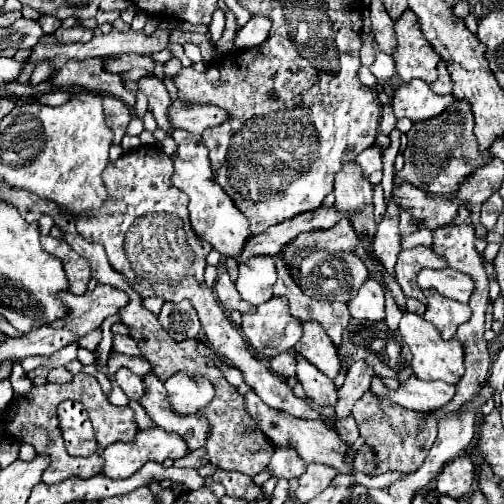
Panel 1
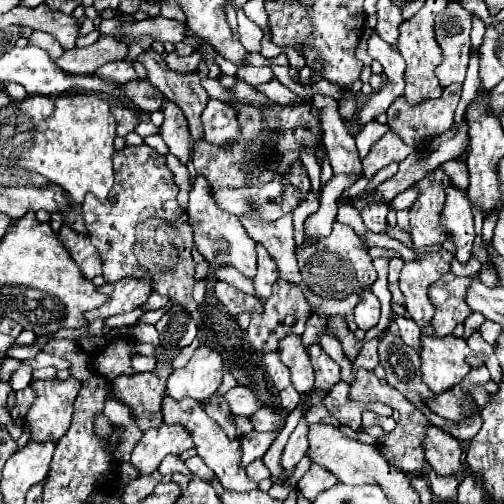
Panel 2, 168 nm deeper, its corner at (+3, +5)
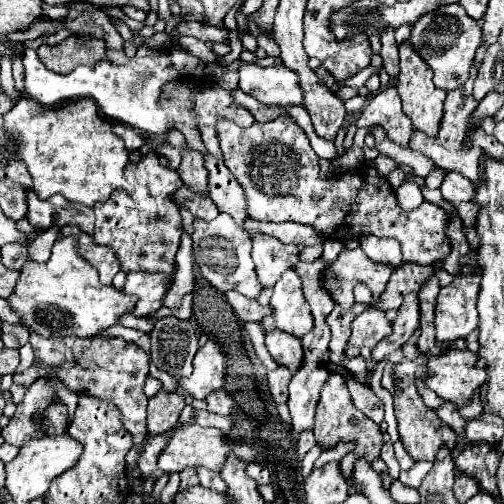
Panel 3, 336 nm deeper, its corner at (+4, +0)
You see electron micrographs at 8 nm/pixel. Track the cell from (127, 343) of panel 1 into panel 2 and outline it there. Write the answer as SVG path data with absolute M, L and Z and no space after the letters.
M134 354L132 356L132 368L136 372L152 372L156 368L156 358L148 358L142 354Z

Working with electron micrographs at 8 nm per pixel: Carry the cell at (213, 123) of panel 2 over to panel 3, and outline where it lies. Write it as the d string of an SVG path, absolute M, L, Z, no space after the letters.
M279 115L267 123L253 123L247 129L229 119L219 119L217 137L221 141L225 165L243 187L247 213L255 221L311 225L325 239L361 235L393 237L401 243L405 261L417 265L431 265L451 253L451 243L445 235L449 215L441 207L423 201L413 211L401 209L395 189L367 163L327 179L319 177L319 157L305 131L289 115Z

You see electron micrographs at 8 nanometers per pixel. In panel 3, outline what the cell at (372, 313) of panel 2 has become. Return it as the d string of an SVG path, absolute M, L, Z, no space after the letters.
M369 307L353 319L349 345L355 345L359 349L361 347L373 349L387 335L391 335L391 323L387 321L385 313L381 309Z

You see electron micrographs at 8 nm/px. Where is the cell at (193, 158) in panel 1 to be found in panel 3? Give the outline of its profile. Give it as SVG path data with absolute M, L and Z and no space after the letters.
M221 213L209 223L195 219L193 229L193 257L201 269L201 275L221 293L235 289L245 297L257 299L263 291L263 285L257 279L255 263L251 259L251 235L239 225L235 225L235 221L227 213Z

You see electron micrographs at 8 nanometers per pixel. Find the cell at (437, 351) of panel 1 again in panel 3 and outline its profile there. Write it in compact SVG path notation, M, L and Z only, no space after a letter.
M451 347L451 349L447 349L445 353L441 353L439 357L427 355L427 359L429 359L427 367L429 367L429 371L433 371L433 375L427 377L427 381L425 381L427 387L433 389L433 391L435 391L439 397L443 397L445 401L455 403L457 407L467 405L467 403L473 399L475 391L485 383L485 369L479 369L479 367L477 367L477 355L471 353L469 349L459 351L459 349L453 349L453 347Z

